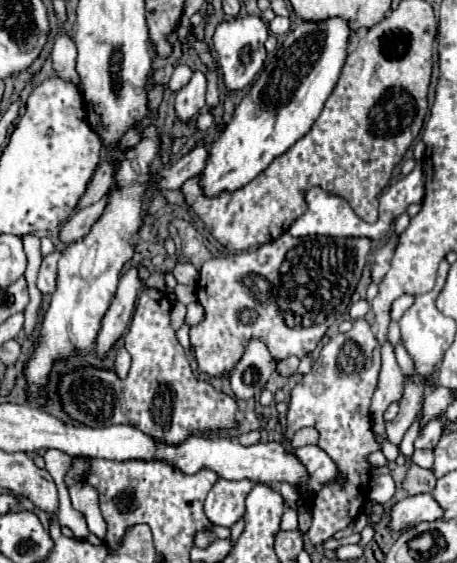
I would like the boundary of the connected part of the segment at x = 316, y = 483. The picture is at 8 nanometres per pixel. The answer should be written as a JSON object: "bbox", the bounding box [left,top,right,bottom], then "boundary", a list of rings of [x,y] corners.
{"bbox":[296,445,334,491],"boundary":[[[306,445],[296,449],[298,461],[306,467],[308,481],[298,487],[298,491],[318,491],[326,481],[334,479],[334,463],[332,459],[318,447],[318,445]]]}

